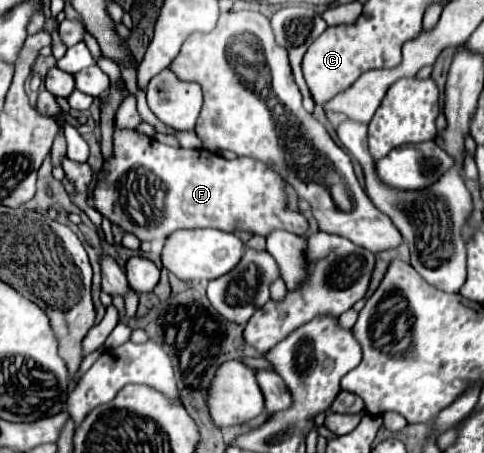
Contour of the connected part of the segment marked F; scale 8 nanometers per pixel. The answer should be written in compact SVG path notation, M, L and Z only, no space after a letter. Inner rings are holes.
M114 126L114 134L112 134L112 156L106 160L104 168L102 168L102 174L92 190L92 198L94 198L94 208L104 216L108 218L112 224L118 224L124 232L130 232L134 234L138 240L154 240L154 238L166 238L168 234L180 230L180 228L218 228L218 230L224 230L224 232L236 232L236 230L246 230L250 234L256 234L256 236L262 236L266 238L268 234L272 234L274 230L286 230L286 232L292 232L296 236L304 236L308 232L308 220L298 212L298 210L292 210L288 208L288 196L286 196L286 180L276 172L272 170L266 162L260 162L256 158L234 158L234 160L226 160L210 150L186 150L186 148L172 148L172 146L166 146L166 144L160 144L156 138L148 138L136 130L128 130L128 128L120 128ZM132 190L142 190L138 192L138 198L136 194L132 194L132 200L140 200L142 206L136 210L136 206L132 208L132 202L130 202L130 192Z

